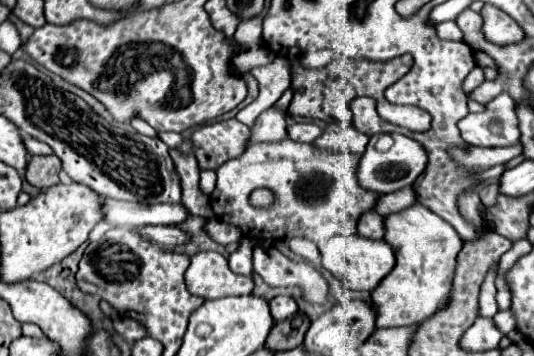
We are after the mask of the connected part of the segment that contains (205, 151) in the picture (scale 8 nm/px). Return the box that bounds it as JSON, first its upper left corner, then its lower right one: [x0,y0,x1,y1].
[190,120,250,170]

